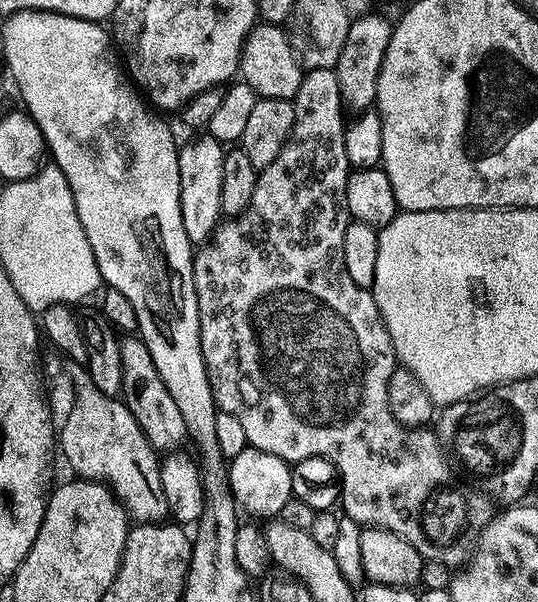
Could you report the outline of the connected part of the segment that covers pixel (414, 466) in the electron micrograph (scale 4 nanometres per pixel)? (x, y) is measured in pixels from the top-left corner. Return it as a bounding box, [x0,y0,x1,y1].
[194,69,493,569]

